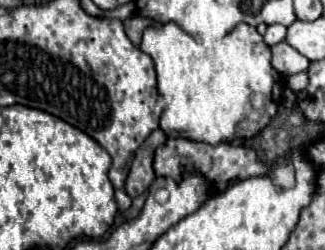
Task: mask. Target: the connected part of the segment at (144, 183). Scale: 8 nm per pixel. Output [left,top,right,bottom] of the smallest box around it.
[125,130,165,198]

